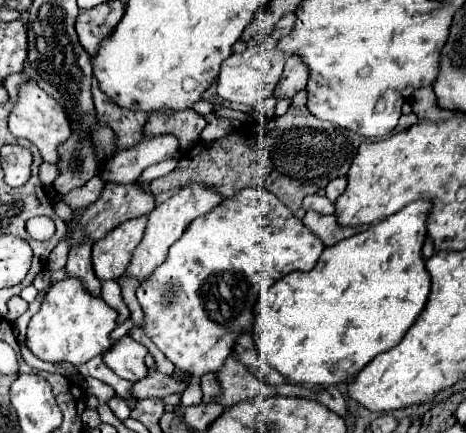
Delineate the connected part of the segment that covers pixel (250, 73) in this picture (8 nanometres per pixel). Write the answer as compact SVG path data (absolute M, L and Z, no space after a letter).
M247 48L241 54L231 54L221 66L219 80L217 80L217 94L229 102L257 106L259 102L263 102L273 94L275 84L279 82L279 76L283 72L283 64L285 64L285 56L283 52L279 52L279 48L257 52L257 54L251 54L251 48Z

